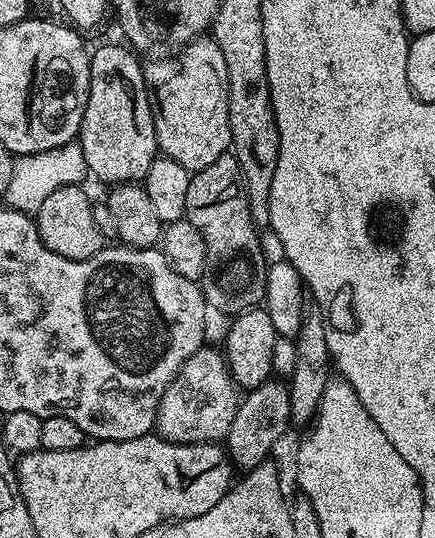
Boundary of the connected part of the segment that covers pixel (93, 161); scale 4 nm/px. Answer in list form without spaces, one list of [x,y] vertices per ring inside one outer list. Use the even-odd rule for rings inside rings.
[[[121,44],[93,49],[88,60],[90,88],[78,141],[82,148],[82,156],[88,165],[88,174],[100,182],[108,182],[107,184],[139,183],[146,176],[146,172],[150,172],[150,164],[158,156],[152,105],[144,83],[144,68],[141,59],[135,57],[139,58],[127,45]]]

